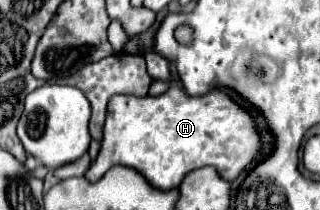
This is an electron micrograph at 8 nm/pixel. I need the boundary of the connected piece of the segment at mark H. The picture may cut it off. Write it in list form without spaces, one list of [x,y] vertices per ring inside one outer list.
[[[171,86],[159,96],[113,96],[113,100],[109,100],[101,152],[97,160],[91,162],[91,168],[87,170],[85,178],[89,182],[97,182],[111,166],[121,164],[139,170],[155,188],[171,190],[177,188],[191,170],[215,166],[221,176],[225,176],[225,180],[235,182],[239,176],[249,174],[253,166],[263,160],[263,150],[265,146],[261,130],[257,128],[253,114],[245,106],[237,104],[225,90],[215,88],[203,96],[189,96],[179,86]]]

